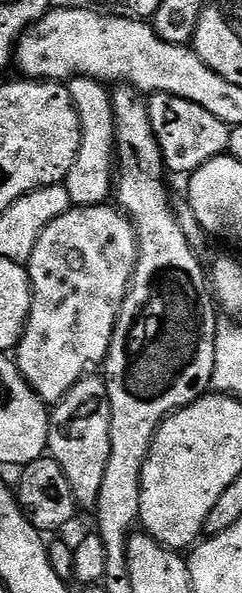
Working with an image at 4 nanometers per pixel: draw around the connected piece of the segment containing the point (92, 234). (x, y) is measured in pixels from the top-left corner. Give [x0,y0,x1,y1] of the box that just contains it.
[16,203,138,407]

